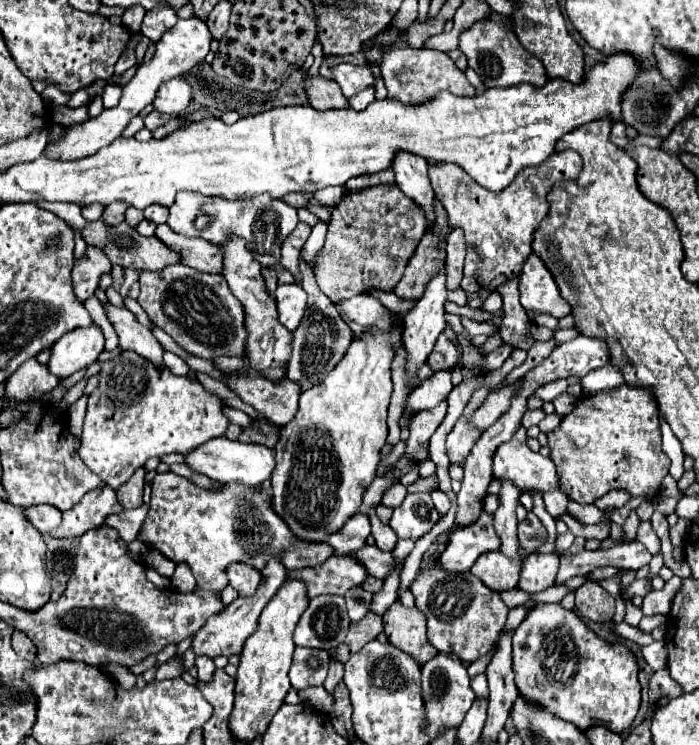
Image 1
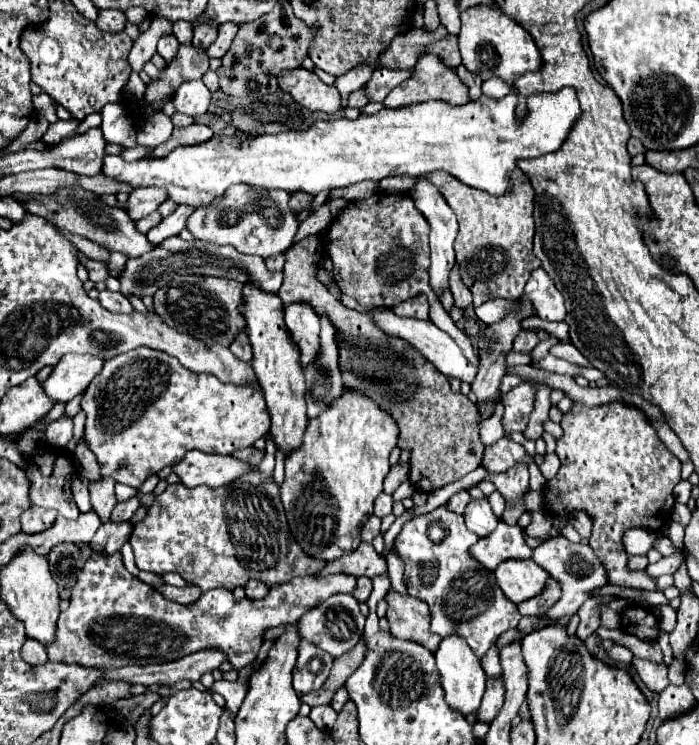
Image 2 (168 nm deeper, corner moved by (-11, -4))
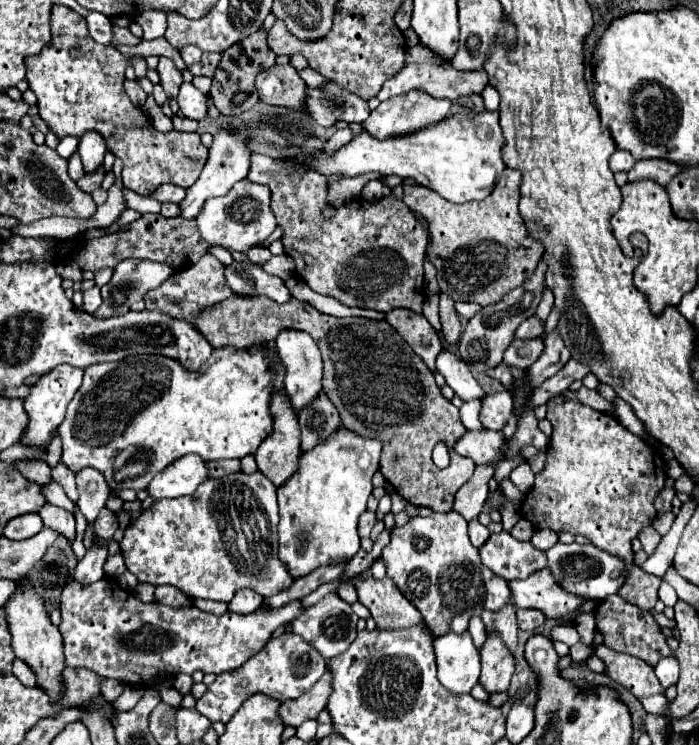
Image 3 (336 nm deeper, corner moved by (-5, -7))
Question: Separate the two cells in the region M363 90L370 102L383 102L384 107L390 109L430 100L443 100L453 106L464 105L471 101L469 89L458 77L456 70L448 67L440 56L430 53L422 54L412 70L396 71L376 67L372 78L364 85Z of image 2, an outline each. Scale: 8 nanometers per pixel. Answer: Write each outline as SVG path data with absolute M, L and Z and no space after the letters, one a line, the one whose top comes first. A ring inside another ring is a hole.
M424 53L412 68L410 77L392 89L383 104L386 108L397 109L405 105L419 104L430 100L443 100L453 106L464 105L471 101L469 89L458 77L456 70L448 67L440 56Z
M375 68L372 78L364 85L364 93L370 102L384 102L392 89L410 77L411 70L396 71L393 69Z

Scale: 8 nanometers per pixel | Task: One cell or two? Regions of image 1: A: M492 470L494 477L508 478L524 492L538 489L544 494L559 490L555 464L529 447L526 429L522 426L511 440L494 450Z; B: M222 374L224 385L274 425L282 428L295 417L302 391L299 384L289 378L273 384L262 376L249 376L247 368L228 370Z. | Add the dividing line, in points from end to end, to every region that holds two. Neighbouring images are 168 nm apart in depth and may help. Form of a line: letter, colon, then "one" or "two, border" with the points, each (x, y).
A: one
B: one

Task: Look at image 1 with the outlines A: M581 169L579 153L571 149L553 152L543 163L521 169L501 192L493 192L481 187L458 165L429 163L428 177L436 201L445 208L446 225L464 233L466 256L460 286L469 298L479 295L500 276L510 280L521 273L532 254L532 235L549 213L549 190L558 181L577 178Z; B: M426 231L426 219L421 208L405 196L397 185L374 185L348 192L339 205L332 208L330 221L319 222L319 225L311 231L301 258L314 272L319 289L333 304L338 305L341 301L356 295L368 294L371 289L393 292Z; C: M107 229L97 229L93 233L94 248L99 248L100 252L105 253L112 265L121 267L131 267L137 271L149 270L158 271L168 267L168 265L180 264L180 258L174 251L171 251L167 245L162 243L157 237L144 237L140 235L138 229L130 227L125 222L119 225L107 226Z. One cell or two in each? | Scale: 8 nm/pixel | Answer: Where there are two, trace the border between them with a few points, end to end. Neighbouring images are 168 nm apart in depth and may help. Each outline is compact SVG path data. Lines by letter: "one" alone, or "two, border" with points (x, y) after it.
A: one
B: two, border (327, 223), (323, 246), (315, 257), (314, 271)
C: one

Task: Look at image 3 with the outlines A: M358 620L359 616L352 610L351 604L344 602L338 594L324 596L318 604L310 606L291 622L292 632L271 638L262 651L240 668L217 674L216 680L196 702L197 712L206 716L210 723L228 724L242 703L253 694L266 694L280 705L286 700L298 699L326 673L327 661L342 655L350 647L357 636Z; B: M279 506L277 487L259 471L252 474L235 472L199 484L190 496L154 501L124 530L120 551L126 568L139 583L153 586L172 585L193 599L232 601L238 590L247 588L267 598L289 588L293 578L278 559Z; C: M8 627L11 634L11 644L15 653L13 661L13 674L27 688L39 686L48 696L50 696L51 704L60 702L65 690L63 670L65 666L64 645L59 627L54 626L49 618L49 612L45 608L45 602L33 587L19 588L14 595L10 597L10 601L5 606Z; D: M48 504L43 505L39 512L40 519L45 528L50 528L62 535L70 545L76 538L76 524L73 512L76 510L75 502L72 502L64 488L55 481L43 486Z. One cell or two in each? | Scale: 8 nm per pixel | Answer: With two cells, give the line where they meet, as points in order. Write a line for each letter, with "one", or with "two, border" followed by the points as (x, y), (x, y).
A: two, border (292, 632), (298, 633), (327, 660)
B: one
C: two, border (15, 657), (17, 656), (21, 659), (31, 670), (37, 684)
D: two, border (49, 503), (58, 505), (72, 513)

